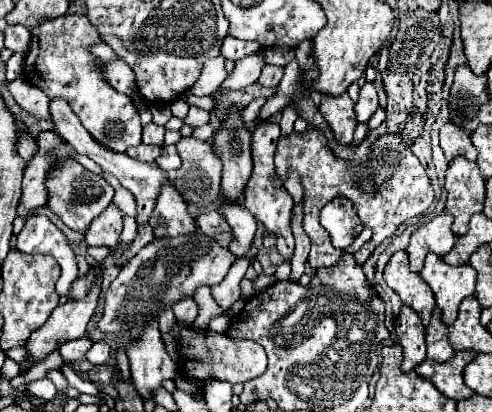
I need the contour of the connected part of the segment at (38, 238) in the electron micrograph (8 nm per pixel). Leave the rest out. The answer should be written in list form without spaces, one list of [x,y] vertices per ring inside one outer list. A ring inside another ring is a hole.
[[[33,216],[25,220],[23,232],[17,236],[17,250],[25,254],[51,254],[63,268],[63,284],[55,284],[59,296],[71,292],[71,284],[77,278],[75,252],[69,246],[63,232],[45,216]]]

